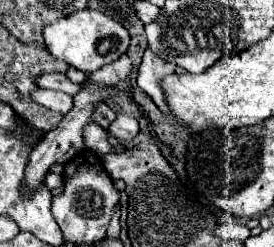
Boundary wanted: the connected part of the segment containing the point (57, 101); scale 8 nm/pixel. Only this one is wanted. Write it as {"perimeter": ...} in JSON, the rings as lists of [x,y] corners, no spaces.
{"perimeter":[[[35,89],[33,91],[33,101],[37,101],[39,105],[47,105],[53,111],[59,113],[67,113],[73,107],[73,99],[61,91],[45,91],[45,89]]]}

